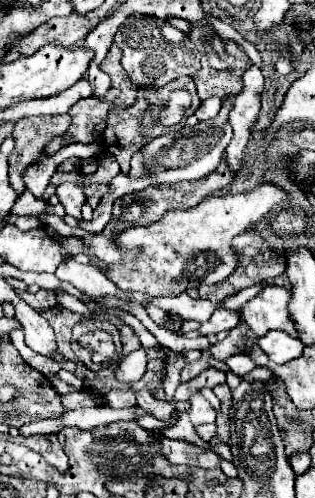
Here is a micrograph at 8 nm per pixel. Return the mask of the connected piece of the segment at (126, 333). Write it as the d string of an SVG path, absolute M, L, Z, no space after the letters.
M123 323L117 327L121 333L123 356L128 355L131 351L135 351L135 349L141 349L141 341L139 341L139 337L133 333L133 329L131 327Z

